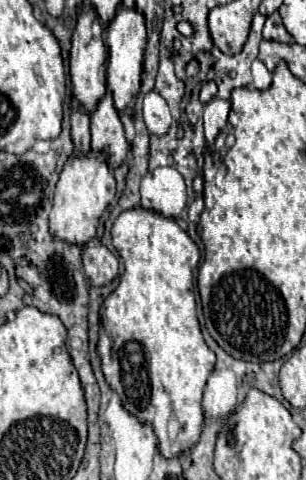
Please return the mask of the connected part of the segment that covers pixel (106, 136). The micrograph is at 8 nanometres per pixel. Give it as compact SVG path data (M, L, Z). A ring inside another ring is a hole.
M109 91L91 113L91 147L109 153L111 167L119 167L129 153L129 143Z

